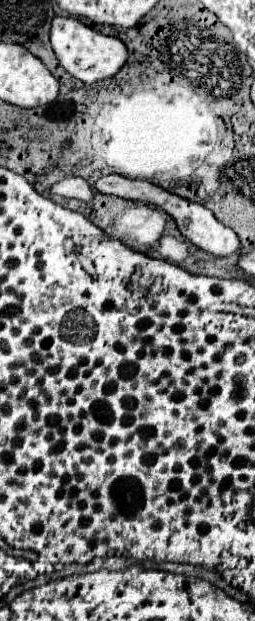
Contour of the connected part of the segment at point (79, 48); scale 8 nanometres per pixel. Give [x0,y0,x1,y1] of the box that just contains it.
[50,16,128,84]

